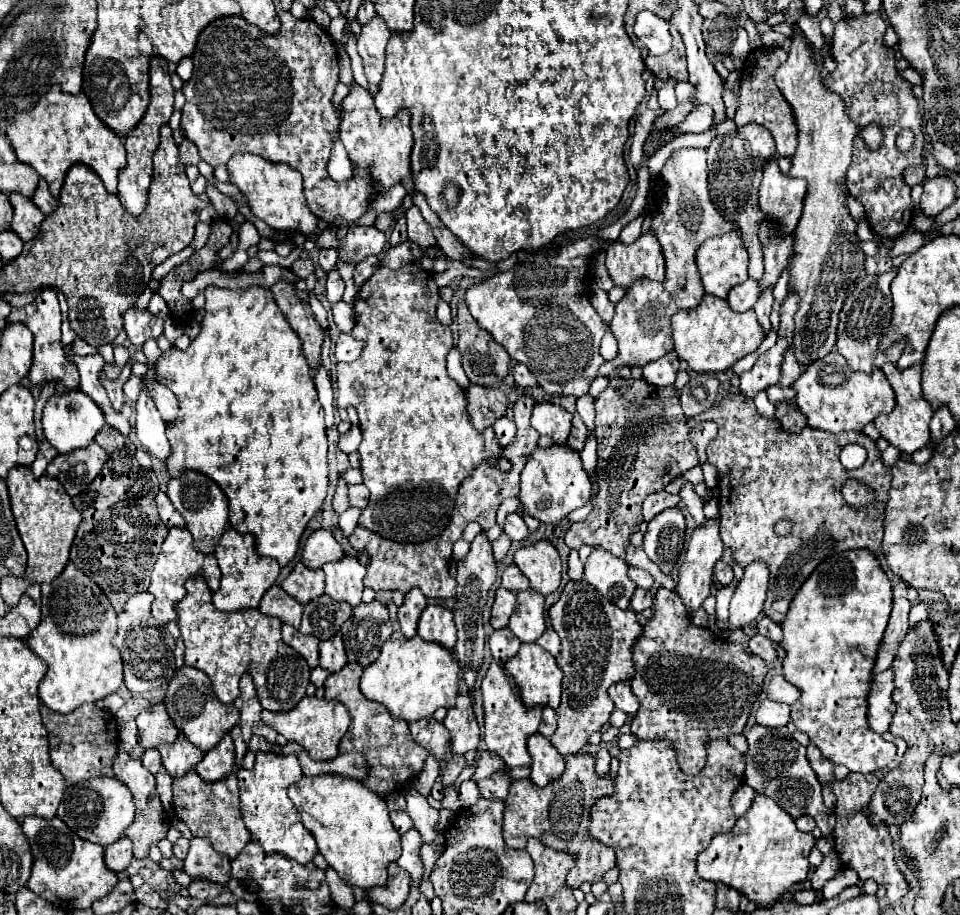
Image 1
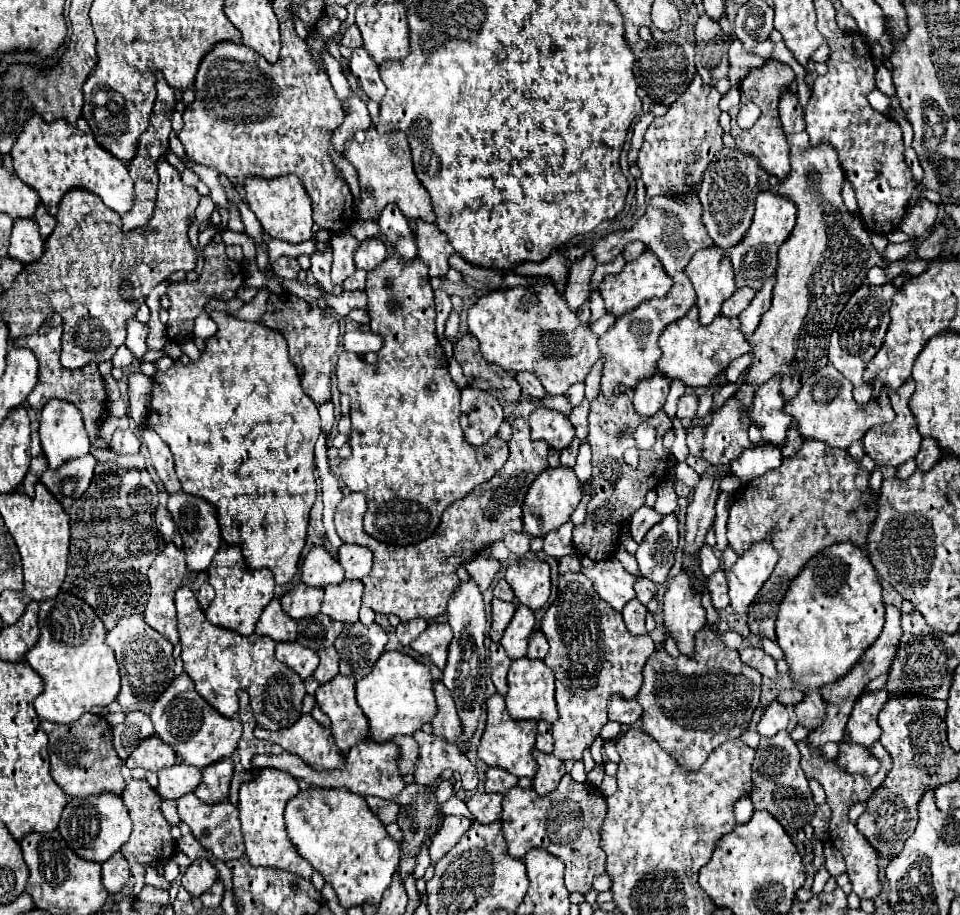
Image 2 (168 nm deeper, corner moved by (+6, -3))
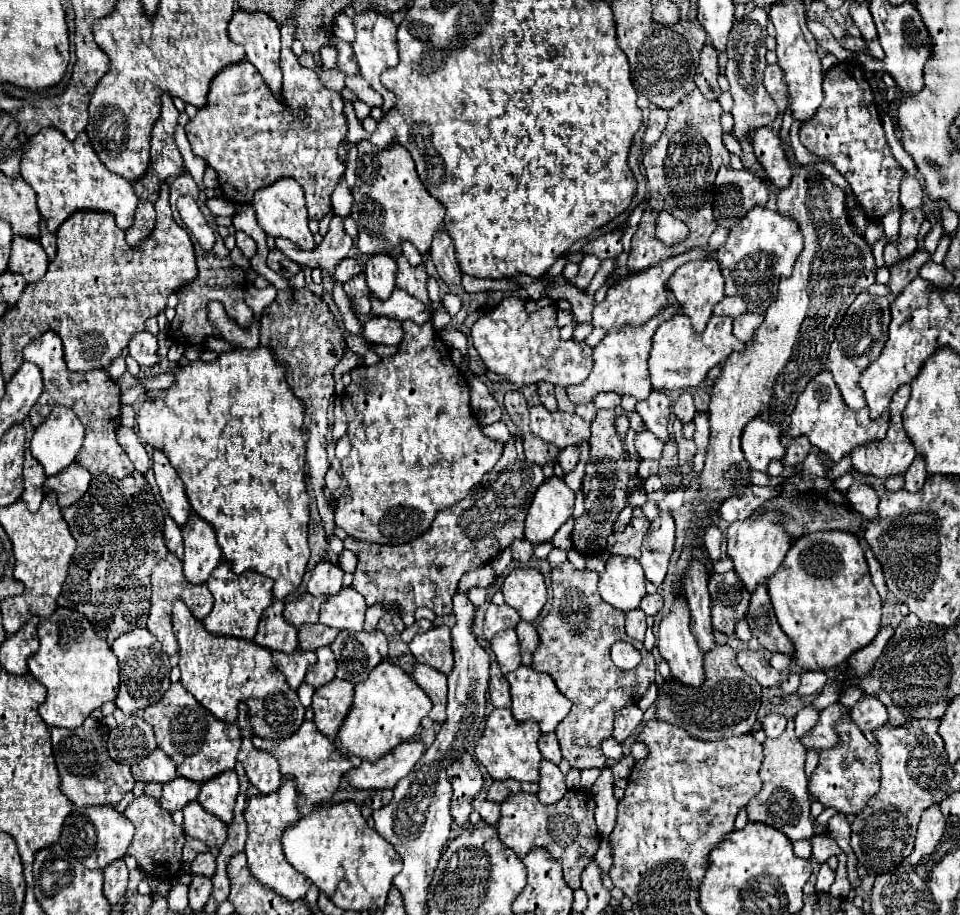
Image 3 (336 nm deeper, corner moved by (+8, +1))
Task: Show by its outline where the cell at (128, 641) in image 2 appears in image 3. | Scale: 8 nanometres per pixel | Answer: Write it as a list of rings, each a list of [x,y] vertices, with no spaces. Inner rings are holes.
[[[137,627],[133,631],[127,631],[125,635],[119,635],[113,641],[111,649],[117,655],[119,667],[121,667],[121,687],[119,687],[115,705],[123,713],[135,713],[135,711],[145,709],[147,705],[159,701],[171,685],[169,683],[169,673],[171,673],[169,655],[161,651],[159,641],[145,627]]]

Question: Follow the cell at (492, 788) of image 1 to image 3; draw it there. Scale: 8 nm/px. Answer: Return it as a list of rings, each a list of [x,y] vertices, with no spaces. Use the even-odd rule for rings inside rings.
[[[473,799],[473,809],[481,815],[481,819],[489,825],[495,825],[499,821],[499,803],[491,803],[487,799]]]

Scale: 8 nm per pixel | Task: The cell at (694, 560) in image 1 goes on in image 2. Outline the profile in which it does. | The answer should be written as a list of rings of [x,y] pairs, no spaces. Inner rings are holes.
[[[681,571],[675,579],[669,581],[667,591],[663,595],[663,623],[667,627],[667,635],[675,639],[677,649],[685,657],[693,657],[695,653],[695,633],[705,627],[705,609],[701,607],[701,597],[691,591],[689,577]]]

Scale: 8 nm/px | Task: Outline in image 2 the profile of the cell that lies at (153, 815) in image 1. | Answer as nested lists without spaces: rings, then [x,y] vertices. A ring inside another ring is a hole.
[[[131,779],[123,791],[123,803],[129,811],[129,817],[133,821],[133,833],[129,837],[129,841],[121,847],[123,857],[135,865],[151,865],[151,863],[165,863],[175,855],[175,839],[171,837],[171,825],[165,821],[163,813],[161,813],[161,799],[157,795],[157,791],[147,783],[147,781],[139,781],[139,779]]]

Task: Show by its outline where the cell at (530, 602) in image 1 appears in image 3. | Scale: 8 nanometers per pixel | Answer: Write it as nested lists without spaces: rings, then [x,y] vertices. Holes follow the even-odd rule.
[[[505,629],[497,633],[491,641],[491,649],[495,653],[497,663],[501,665],[501,671],[515,671],[521,665],[521,653],[519,653],[519,639],[515,629]]]

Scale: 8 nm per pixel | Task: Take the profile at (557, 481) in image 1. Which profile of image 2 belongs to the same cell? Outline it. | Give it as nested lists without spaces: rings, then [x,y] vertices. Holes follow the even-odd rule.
[[[559,465],[557,469],[545,469],[531,485],[525,503],[523,503],[523,529],[531,537],[545,537],[549,531],[561,527],[563,523],[569,521],[571,513],[581,501],[581,489],[579,481],[573,473],[573,469]]]

